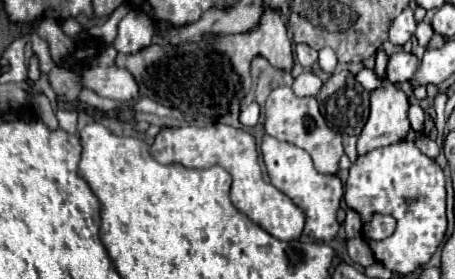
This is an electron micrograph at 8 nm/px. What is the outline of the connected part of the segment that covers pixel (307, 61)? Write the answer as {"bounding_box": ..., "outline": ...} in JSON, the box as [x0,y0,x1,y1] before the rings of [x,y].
{"bounding_box":[296,44,318,70],"outline":[[[298,44],[298,46],[296,46],[296,60],[298,60],[306,70],[310,70],[312,64],[318,62],[318,52],[316,52],[314,48],[306,46],[306,44],[302,44],[302,46]]]}

